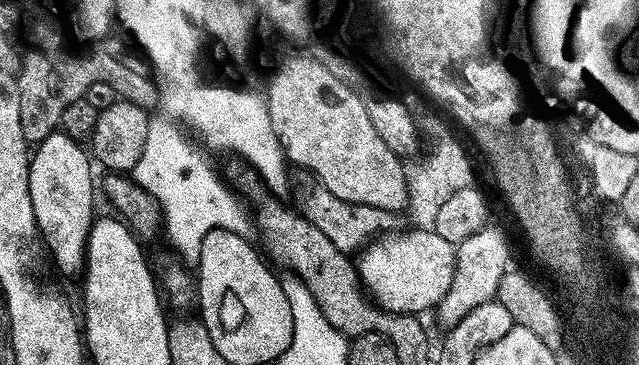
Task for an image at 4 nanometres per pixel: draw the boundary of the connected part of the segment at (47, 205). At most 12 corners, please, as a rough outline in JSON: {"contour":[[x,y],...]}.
{"contour":[[62,130],[29,156],[35,227],[67,276],[84,271],[92,157]]}

